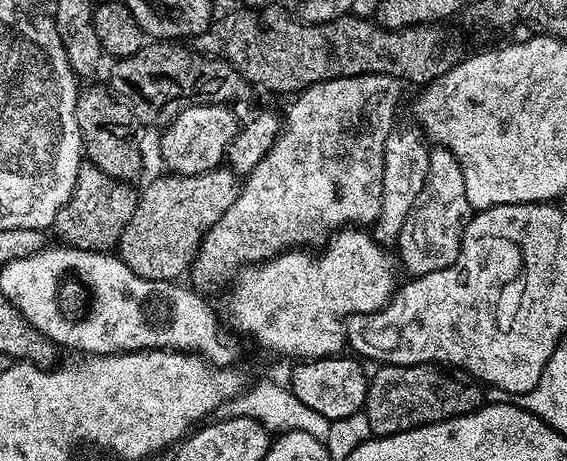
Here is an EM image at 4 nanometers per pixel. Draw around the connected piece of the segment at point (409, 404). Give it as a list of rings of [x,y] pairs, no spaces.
[[[381,364],[378,369],[368,377],[363,407],[374,437],[394,436],[482,407],[482,381],[460,368],[439,364]]]

